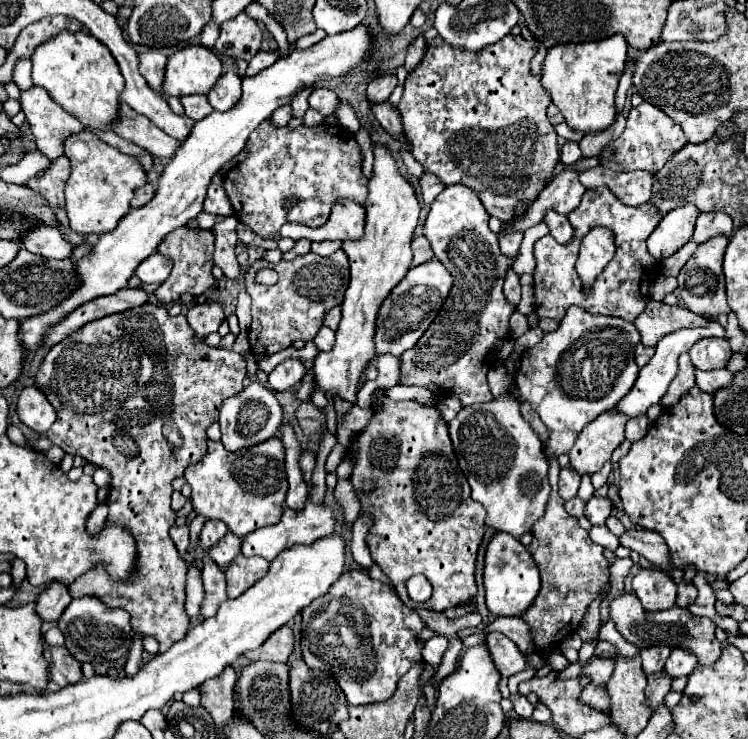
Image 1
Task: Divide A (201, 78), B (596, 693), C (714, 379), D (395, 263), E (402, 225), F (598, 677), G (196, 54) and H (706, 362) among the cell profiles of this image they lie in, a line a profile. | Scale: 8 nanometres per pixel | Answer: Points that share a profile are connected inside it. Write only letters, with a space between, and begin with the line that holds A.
A G
B
C
D E
F
H

